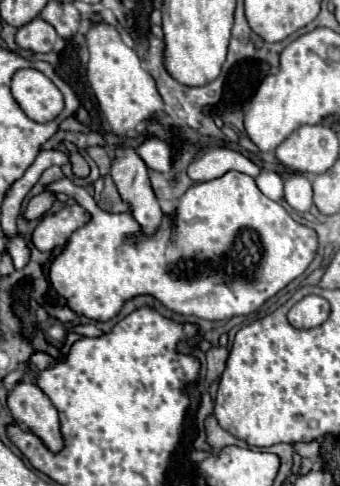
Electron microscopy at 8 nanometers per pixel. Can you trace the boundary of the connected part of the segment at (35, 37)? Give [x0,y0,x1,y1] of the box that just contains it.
[16,18,58,52]

